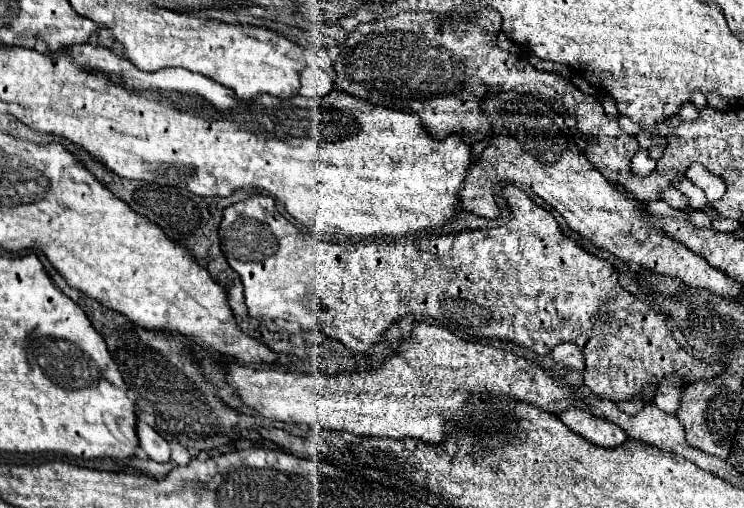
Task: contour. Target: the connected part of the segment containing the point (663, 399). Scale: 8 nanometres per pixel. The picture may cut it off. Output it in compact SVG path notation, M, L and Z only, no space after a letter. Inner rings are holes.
M670 375L660 383L660 389L654 397L654 405L666 413L675 413L680 407L682 379L678 375Z

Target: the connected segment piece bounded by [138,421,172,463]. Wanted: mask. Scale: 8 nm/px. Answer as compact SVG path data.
M138 421L138 435L140 435L140 447L146 451L146 455L158 463L168 463L172 457L170 445L164 437L160 437L150 425Z

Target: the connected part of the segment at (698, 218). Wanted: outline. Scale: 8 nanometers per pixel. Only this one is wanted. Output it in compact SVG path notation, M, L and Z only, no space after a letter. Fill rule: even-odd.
M690 205L686 207L688 211L690 211L690 221L692 221L692 225L696 225L696 227L700 227L700 229L704 229L704 227L710 227L712 223L710 223L710 219L702 213L702 209L692 209Z

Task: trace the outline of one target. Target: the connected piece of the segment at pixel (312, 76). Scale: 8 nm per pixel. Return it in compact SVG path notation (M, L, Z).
M306 67L302 71L302 77L300 77L300 95L304 95L304 97L320 97L320 95L330 93L332 89L334 89L334 81L322 69Z

